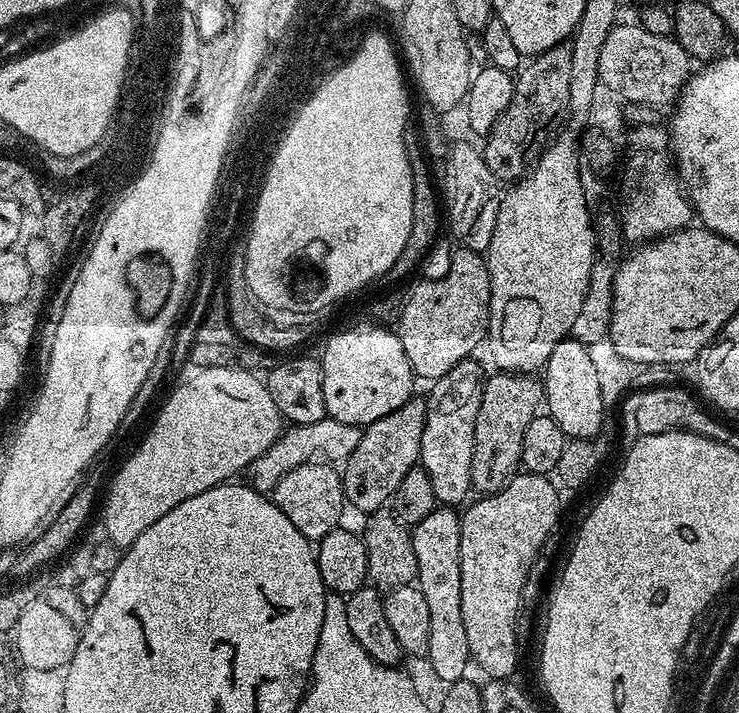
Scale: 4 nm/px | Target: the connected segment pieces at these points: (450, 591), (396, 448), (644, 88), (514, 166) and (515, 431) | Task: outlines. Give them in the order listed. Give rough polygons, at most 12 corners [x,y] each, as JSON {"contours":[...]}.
{"contours":[[[438,506],[411,529],[430,610],[427,658],[449,685],[470,668],[460,517]],[[427,403],[367,425],[342,464],[344,499],[379,512],[417,467]],[[634,22],[607,34],[599,83],[623,101],[673,103],[692,73],[675,37]],[[572,50],[531,57],[486,133],[486,166],[515,182],[569,111]],[[535,375],[485,379],[472,487],[502,490],[521,471],[526,426],[541,411]]]}

